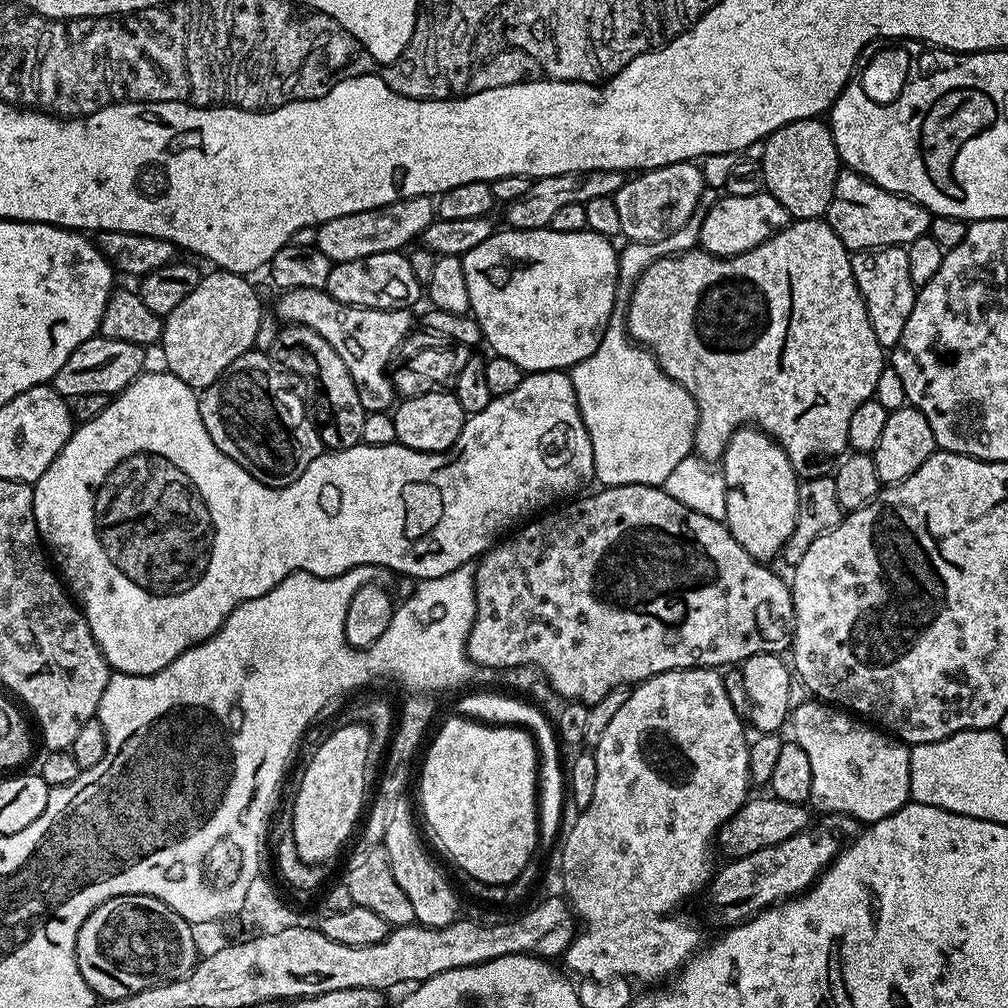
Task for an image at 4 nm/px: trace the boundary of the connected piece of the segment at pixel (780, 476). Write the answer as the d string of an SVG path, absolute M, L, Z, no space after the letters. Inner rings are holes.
M745 426L739 428L725 446L722 471L726 488L726 514L723 523L727 524L730 534L738 542L738 546L742 546L742 550L749 552L756 560L772 562L775 556L777 559L783 553L784 544L796 525L800 489L797 469L793 468L782 446L772 437L755 426Z

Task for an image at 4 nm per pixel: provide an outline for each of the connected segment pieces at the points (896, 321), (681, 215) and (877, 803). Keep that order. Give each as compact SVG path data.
M907 247L867 248L851 253L851 257L852 273L864 299L870 326L874 326L874 338L878 338L886 350L891 350L898 338L902 338L902 330L910 319L910 310L914 310L918 291L918 286L910 278Z
M683 160L670 166L649 168L625 179L614 197L621 222L620 236L634 244L653 244L670 238L674 230L689 223L704 196L704 172L698 165Z
M815 698L799 704L791 709L790 729L796 735L794 743L802 746L806 758L810 758L810 804L813 809L821 808L819 811L824 814L846 814L870 825L909 803L912 794L909 745L879 727Z

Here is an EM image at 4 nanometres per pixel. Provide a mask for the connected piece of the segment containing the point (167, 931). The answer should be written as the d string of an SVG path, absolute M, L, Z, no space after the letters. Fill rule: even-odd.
M112 896L93 910L78 930L78 970L100 1000L126 998L190 971L198 959L192 932L193 925L158 898Z

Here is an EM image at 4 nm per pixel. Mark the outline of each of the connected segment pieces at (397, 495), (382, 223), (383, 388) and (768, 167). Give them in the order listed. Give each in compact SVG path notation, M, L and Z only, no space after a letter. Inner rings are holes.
M167 370L145 371L136 377L133 384L129 384L123 392L112 398L96 418L81 423L73 431L66 446L62 446L54 462L50 462L46 474L42 474L42 478L38 478L32 485L34 518L43 543L54 553L59 575L69 593L80 605L109 669L135 676L149 676L170 666L170 662L174 662L174 658L181 656L187 648L193 648L195 644L209 640L239 604L254 598L262 598L262 594L274 590L278 582L282 582L295 572L309 572L312 576L331 578L341 576L352 568L375 566L380 570L389 568L392 572L413 576L413 581L416 582L442 578L442 574L450 574L450 570L458 570L463 564L472 564L497 543L498 538L511 533L517 525L527 521L533 514L555 505L552 503L555 502L556 496L571 497L579 493L580 484L586 483L588 479L591 481L596 475L594 454L572 389L572 377L564 370L533 372L525 375L518 390L510 390L510 394L493 396L486 410L478 410L465 419L458 438L444 452L419 452L399 442L386 446L370 446L361 442L352 448L340 448L335 451L325 451L318 458L314 458L314 462L306 466L304 473L285 488L266 486L258 482L258 478L242 470L238 462L222 454L218 446L214 446L202 422L197 393L189 384L182 382L174 373Z
M415 196L398 202L390 202L384 208L366 210L358 214L346 214L342 218L330 218L330 222L316 228L315 246L333 262L341 264L354 258L366 258L370 254L398 252L407 249L411 240L419 241L426 226L436 216L436 205L431 196Z
M289 288L279 295L276 300L276 316L280 322L310 326L310 330L322 334L322 338L326 338L326 342L330 342L330 346L338 350L338 358L346 362L346 370L350 370L357 386L365 389L368 387L384 400L393 399L394 389L390 379L392 355L399 350L400 343L407 338L408 331L412 328L411 311L387 312L346 306L322 288Z
M823 119L795 120L774 130L763 141L764 153L758 156L764 171L764 186L798 220L819 220L832 201L834 186L842 171L842 161L832 129Z

